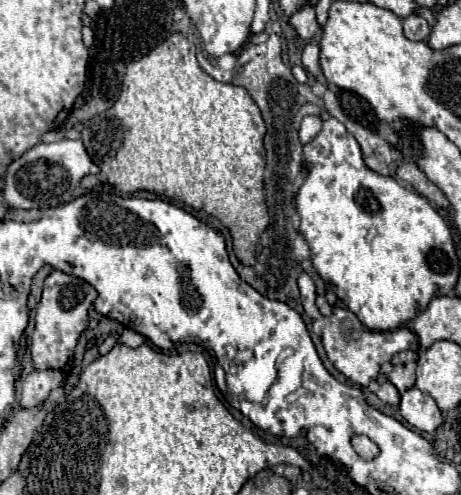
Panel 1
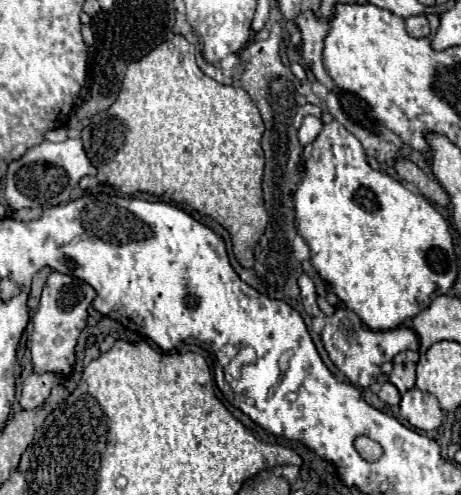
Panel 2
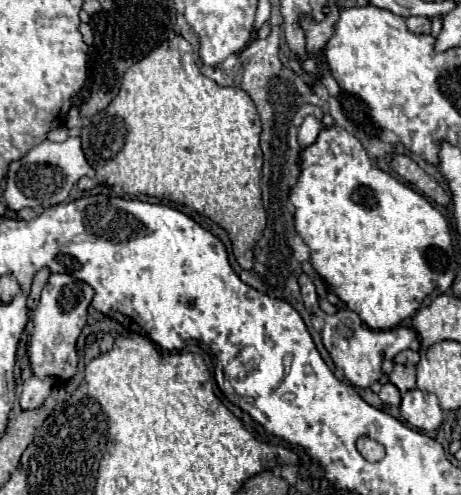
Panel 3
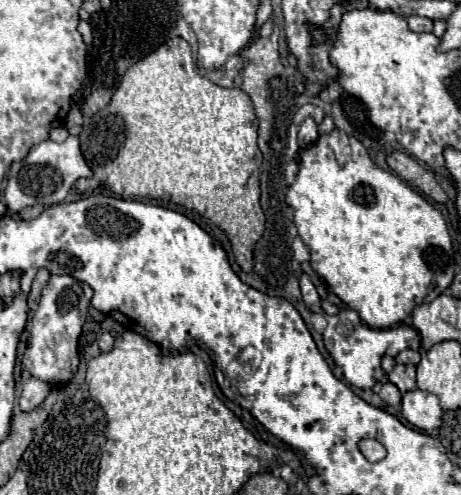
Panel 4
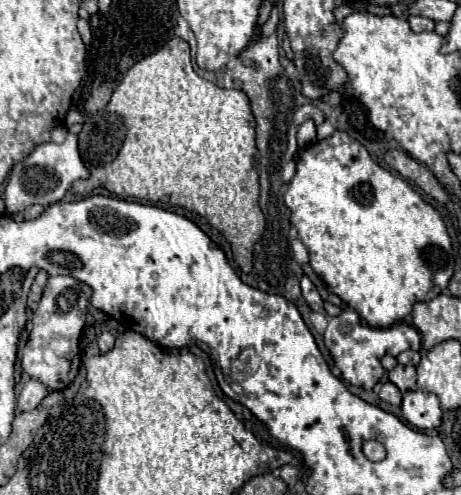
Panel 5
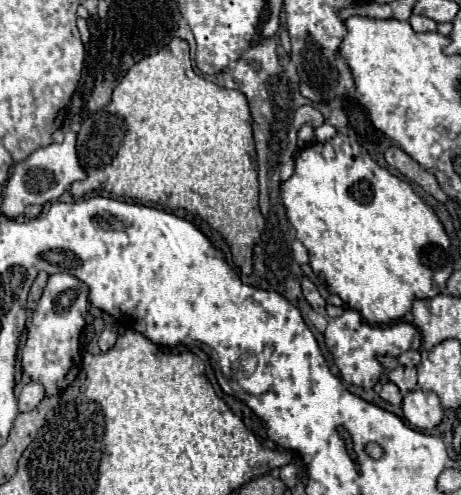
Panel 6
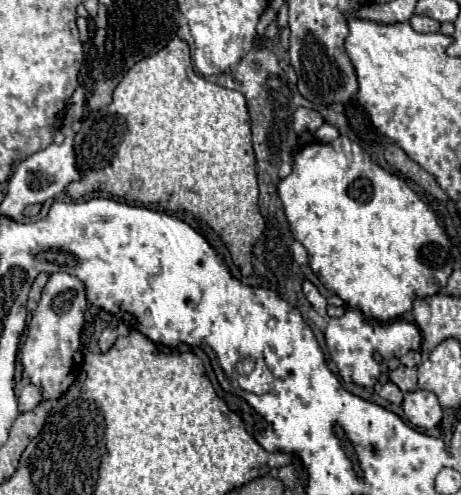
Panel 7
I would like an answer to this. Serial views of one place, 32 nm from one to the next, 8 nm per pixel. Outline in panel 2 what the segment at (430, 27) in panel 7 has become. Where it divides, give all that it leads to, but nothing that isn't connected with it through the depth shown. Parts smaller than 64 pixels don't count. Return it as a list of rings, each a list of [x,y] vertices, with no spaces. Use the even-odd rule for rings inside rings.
[[[410,16],[406,18],[406,30],[410,36],[430,36],[430,24],[426,16]]]

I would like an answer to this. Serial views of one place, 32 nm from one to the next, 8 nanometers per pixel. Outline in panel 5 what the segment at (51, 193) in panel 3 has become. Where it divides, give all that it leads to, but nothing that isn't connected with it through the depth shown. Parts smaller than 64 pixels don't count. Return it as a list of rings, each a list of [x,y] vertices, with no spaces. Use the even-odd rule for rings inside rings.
[[[68,134],[62,144],[56,144],[56,142],[40,144],[28,154],[26,160],[14,164],[14,168],[8,176],[6,190],[4,190],[4,212],[14,216],[14,214],[20,214],[26,206],[32,206],[32,204],[48,206],[48,204],[60,202],[62,196],[70,190],[72,182],[84,180],[88,176],[90,174],[88,174],[86,166],[80,160],[80,154],[78,154],[76,134]]]

